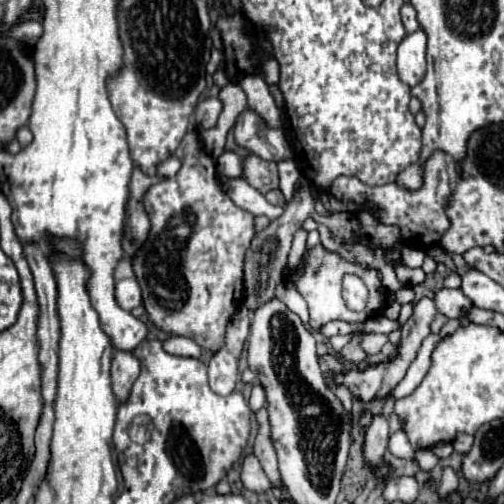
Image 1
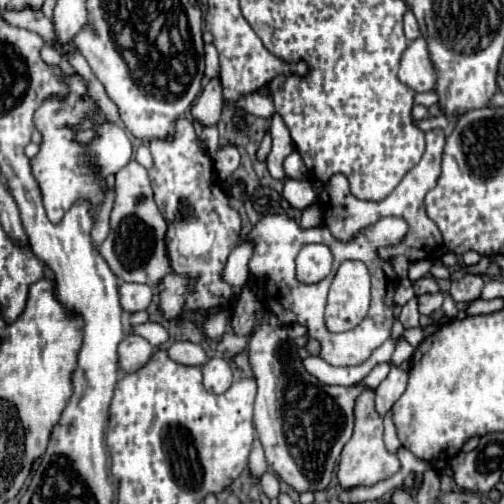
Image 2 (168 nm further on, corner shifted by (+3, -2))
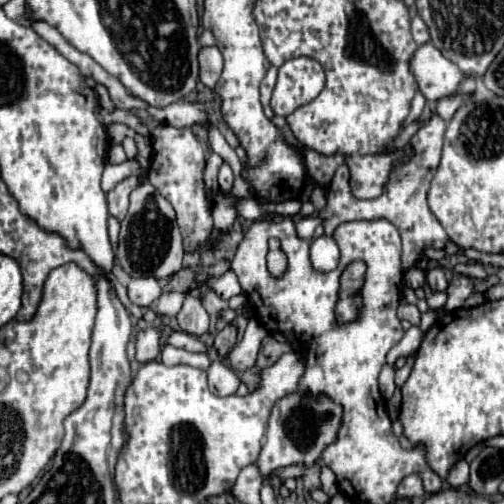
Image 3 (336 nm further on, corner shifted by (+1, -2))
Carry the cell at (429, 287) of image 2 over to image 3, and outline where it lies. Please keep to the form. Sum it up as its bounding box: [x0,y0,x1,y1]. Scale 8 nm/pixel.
[405,267,427,289]

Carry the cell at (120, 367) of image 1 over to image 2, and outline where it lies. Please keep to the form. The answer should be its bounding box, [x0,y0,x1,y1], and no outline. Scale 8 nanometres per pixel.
[119,333,153,373]

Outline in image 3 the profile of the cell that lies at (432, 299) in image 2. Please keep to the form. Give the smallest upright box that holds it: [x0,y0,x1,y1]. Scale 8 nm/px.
[427,267,447,291]

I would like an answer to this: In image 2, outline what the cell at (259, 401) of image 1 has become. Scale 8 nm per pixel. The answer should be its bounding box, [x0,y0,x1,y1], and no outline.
[249,439,267,479]

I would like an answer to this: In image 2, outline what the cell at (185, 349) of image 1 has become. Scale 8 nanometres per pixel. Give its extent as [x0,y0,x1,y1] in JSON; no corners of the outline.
[167,341,209,367]

